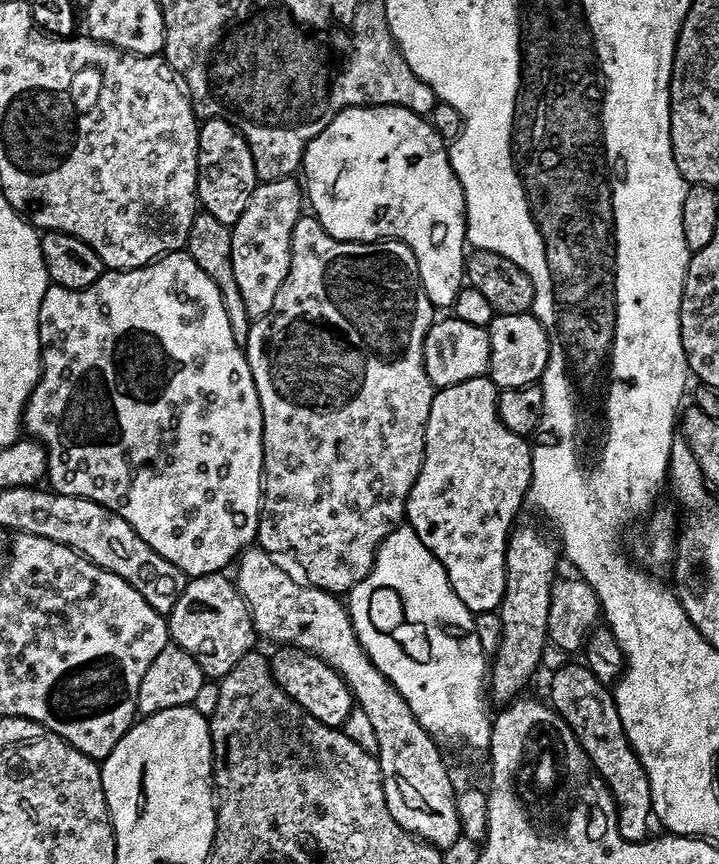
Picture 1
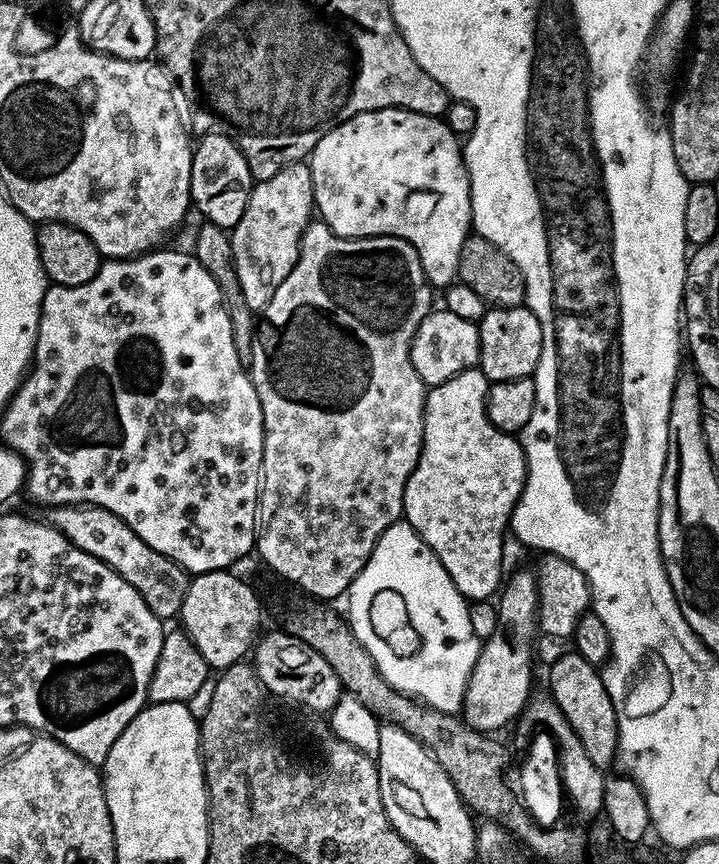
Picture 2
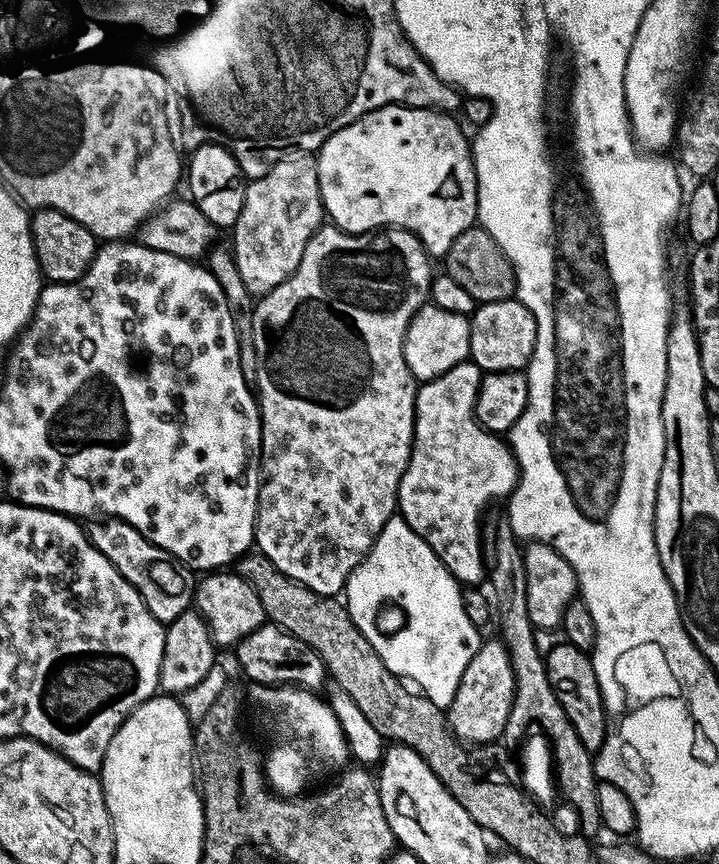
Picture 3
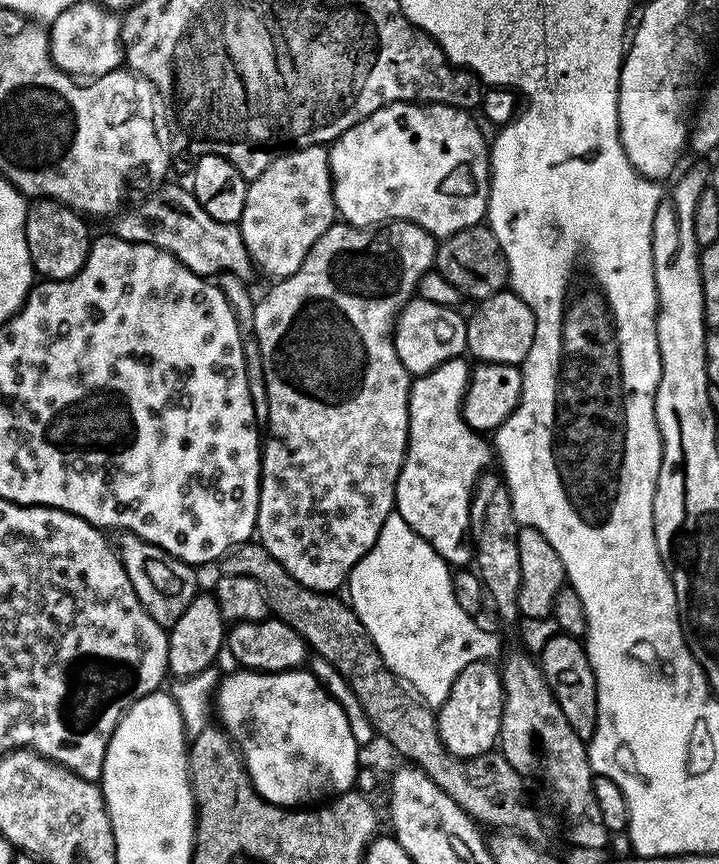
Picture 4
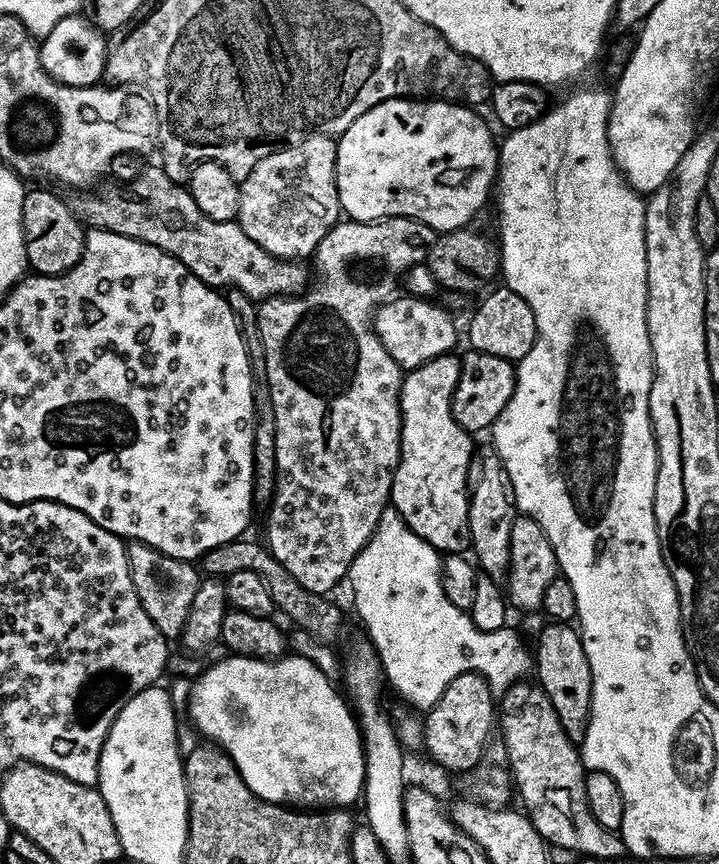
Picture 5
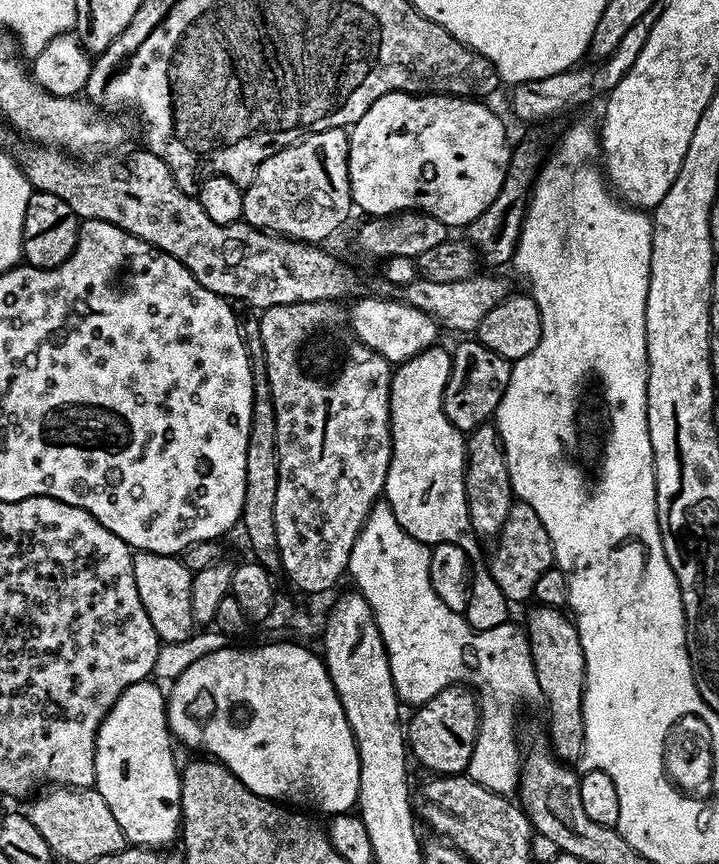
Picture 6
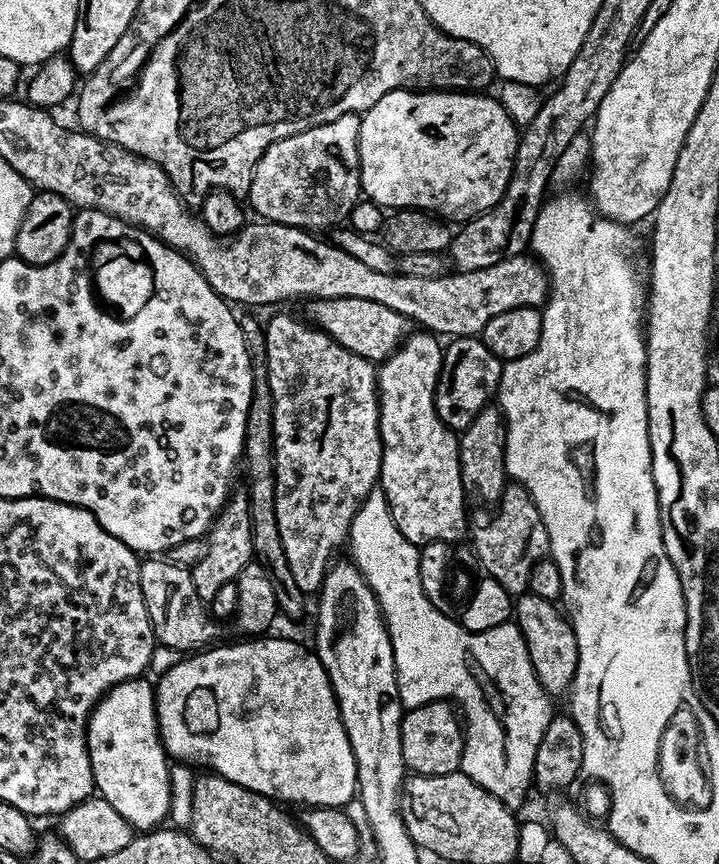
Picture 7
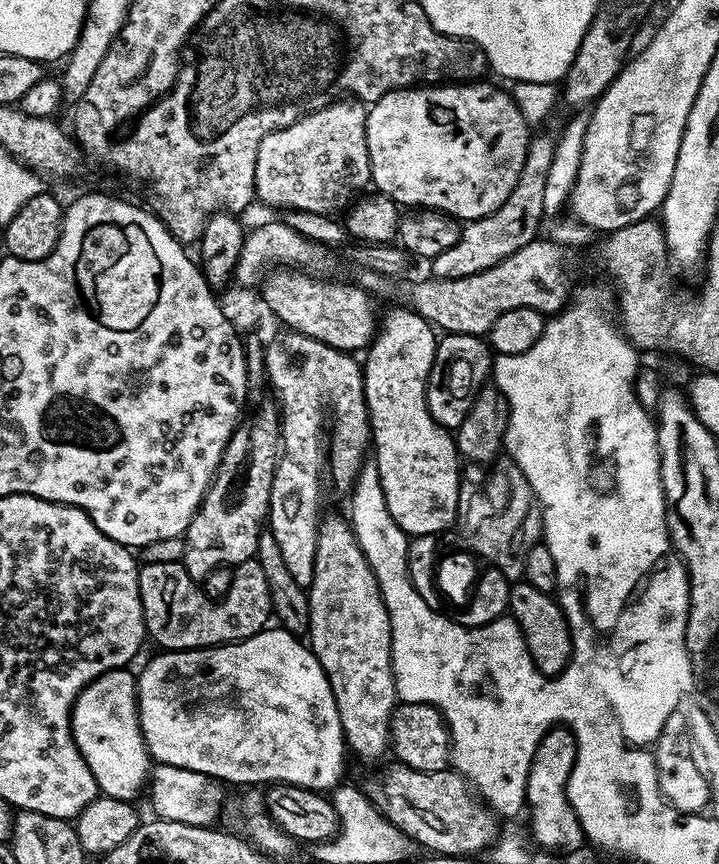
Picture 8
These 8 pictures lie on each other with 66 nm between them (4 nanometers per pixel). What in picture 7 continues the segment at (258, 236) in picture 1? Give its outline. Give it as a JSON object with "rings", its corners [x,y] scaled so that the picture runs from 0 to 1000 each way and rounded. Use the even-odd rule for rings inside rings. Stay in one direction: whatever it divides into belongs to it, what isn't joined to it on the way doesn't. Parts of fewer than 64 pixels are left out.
{"rings":[[[483,130],[476,137],[465,137],[462,141],[439,144],[424,153],[409,155],[403,160],[392,160],[381,164],[364,178],[356,189],[350,203],[350,214],[342,231],[357,245],[363,256],[376,259],[396,259],[424,266],[460,265],[474,257],[483,256],[490,248],[490,240],[502,230],[501,221],[501,179],[498,178],[498,155],[501,154],[501,134]]]}

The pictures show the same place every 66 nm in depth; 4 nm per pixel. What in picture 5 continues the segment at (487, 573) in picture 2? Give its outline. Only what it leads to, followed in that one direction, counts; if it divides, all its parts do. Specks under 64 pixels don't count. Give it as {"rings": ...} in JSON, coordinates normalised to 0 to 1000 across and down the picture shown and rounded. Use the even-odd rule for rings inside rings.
{"rings":[[[624,410],[611,412],[598,419],[592,419],[587,424],[563,429],[556,441],[556,529],[554,530],[554,539],[548,544],[548,553],[545,554],[545,572],[542,575],[544,587],[554,590],[554,595],[565,604],[565,609],[570,609],[570,613],[576,613],[576,618],[581,618],[581,623],[587,623],[598,632],[604,632],[608,639],[622,641],[626,639],[645,639],[652,633],[651,627],[651,536],[656,534],[659,522],[658,506],[643,493],[637,493],[637,488],[631,488],[631,479],[629,478],[629,457],[631,456],[631,447],[637,444],[637,433],[640,432],[640,412]]]}

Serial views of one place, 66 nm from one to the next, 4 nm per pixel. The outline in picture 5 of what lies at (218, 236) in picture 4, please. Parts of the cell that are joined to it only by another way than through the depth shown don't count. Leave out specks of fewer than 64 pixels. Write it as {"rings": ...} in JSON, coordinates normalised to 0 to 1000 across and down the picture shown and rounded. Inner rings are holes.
{"rings":[[[227,193],[206,194],[185,213],[174,218],[150,218],[140,227],[128,227],[127,221],[111,220],[99,228],[102,248],[111,253],[111,258],[124,265],[140,264],[153,266],[159,271],[179,273],[188,278],[203,280],[216,287],[224,287],[231,294],[236,294],[248,303],[253,303],[274,319],[282,329],[302,336],[330,333],[337,336],[352,350],[366,350],[378,346],[380,343],[410,343],[430,332],[431,315],[421,310],[421,304],[410,301],[388,301],[377,296],[353,275],[342,272],[342,266],[328,255],[299,255],[287,248],[270,234],[267,223],[256,213],[245,213],[228,200]]]}

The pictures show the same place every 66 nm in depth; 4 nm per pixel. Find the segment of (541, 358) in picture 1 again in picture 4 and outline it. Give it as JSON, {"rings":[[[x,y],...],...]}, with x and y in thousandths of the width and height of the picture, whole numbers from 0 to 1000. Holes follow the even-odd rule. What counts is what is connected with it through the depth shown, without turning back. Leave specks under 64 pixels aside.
{"rings":[[[702,336],[666,348],[658,356],[662,358],[658,359],[656,366],[650,367],[650,411],[662,419],[727,422],[732,410],[737,410],[745,381],[745,369],[737,354],[732,354],[732,350],[726,350],[726,345],[716,338]]]}

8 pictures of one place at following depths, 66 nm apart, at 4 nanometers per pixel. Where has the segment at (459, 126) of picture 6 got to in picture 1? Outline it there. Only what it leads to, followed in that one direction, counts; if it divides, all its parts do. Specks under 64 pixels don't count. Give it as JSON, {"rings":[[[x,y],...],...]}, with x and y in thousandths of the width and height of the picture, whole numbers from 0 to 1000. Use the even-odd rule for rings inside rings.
{"rings":[[[519,120],[503,125],[477,125],[470,133],[426,169],[420,191],[420,213],[426,219],[426,231],[431,237],[433,249],[455,269],[471,278],[491,278],[492,280],[520,280],[522,278],[552,278],[559,280],[576,294],[584,309],[584,325],[608,358],[622,358],[634,347],[634,341],[648,329],[648,274],[651,260],[645,257],[645,221],[629,196],[623,182],[624,168],[612,159],[609,150],[604,150],[599,138],[583,134],[579,130],[565,127],[559,123],[547,120]]]}

